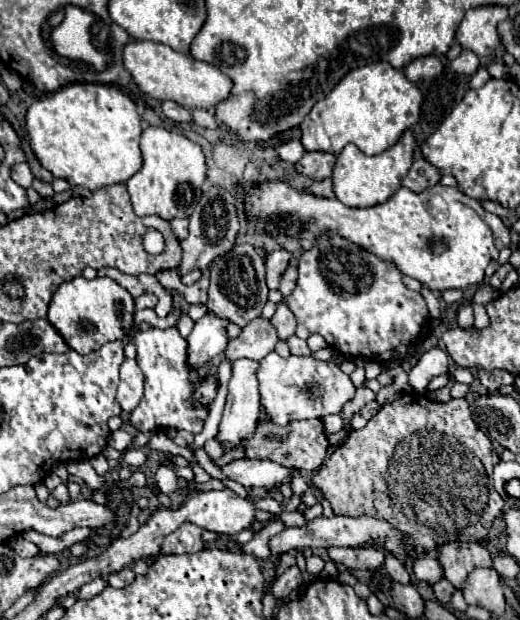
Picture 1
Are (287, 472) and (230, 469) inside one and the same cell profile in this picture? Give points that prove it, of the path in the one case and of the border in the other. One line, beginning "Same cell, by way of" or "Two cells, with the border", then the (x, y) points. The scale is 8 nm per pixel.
Same cell, by way of (258, 474)

